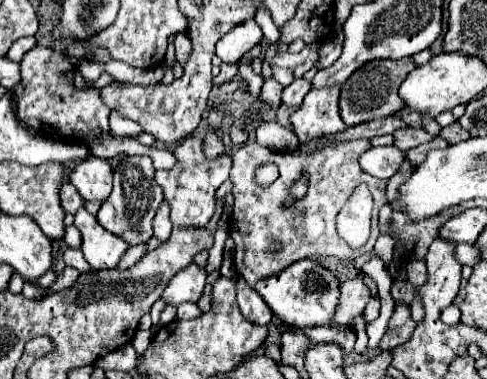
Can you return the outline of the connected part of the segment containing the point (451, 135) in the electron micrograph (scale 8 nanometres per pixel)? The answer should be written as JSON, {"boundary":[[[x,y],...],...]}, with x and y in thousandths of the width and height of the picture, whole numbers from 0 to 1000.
{"boundary":[[[932,322],[932,327],[920,332],[920,338],[908,338],[908,354],[903,354],[903,359],[916,364],[920,380],[940,380],[940,375],[965,364],[965,354],[961,354],[953,338],[945,338],[940,322]]]}

